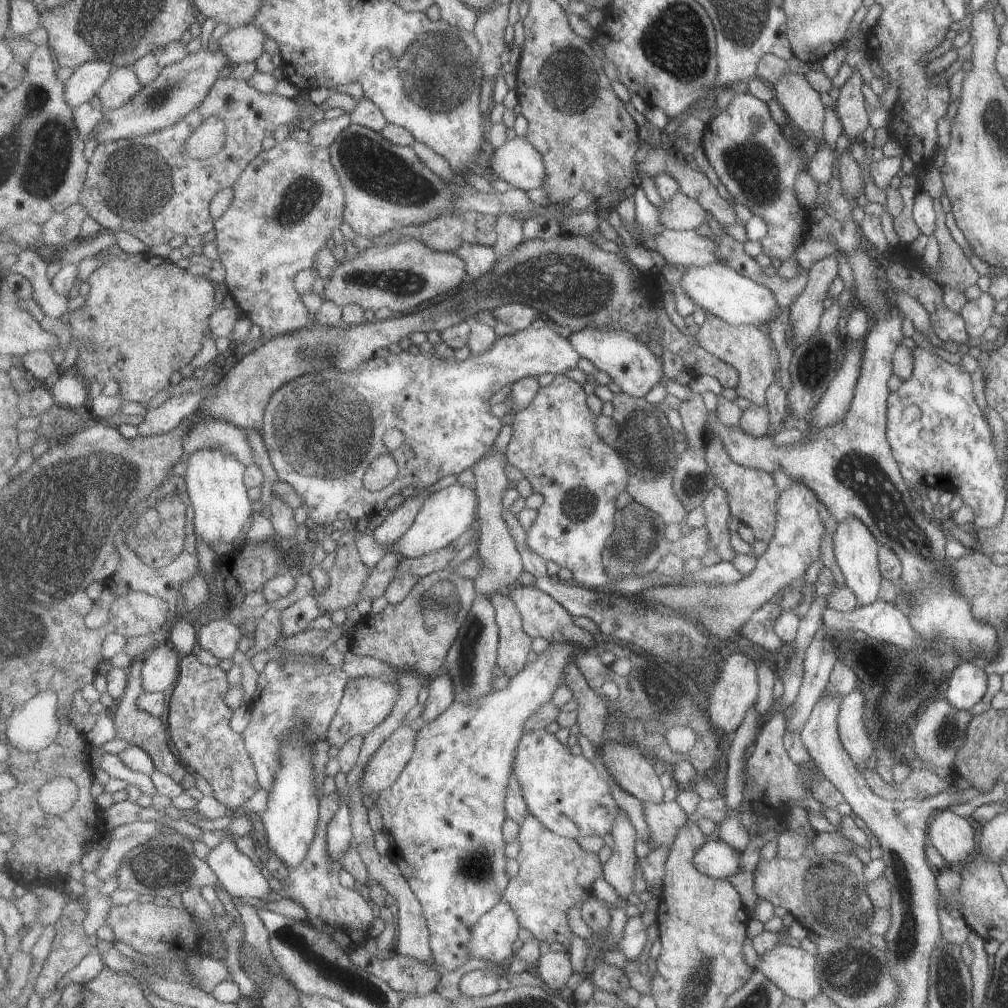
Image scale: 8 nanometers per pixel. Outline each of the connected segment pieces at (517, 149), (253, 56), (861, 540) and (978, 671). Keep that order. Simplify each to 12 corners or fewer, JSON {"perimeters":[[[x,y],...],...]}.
{"perimeters":[[[526,137],[496,148],[490,168],[525,192],[547,178],[544,156]],[[253,23],[230,29],[219,46],[233,63],[256,62],[268,36]],[[855,517],[831,535],[844,586],[860,606],[878,598],[881,544]],[[963,661],[949,673],[943,698],[969,709],[985,694],[982,664]]]}

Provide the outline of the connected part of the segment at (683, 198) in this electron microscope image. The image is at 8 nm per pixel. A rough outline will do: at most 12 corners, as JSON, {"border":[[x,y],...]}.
{"border":[[680,191],[660,210],[664,228],[697,230],[707,213],[697,199]]}

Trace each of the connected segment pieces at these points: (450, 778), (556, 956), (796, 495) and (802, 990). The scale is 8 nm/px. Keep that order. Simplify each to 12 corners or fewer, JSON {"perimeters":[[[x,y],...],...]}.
{"perimeters":[[[571,643],[455,700],[376,806],[434,966],[465,964],[508,888],[525,721]],[[553,951],[533,972],[553,990],[574,973],[569,955]],[[793,479],[750,575],[637,597],[737,640],[821,556],[820,498]],[[783,942],[755,968],[787,997],[821,993],[816,956]]]}

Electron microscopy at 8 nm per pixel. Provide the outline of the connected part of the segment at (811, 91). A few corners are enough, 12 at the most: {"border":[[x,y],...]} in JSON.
{"border":[[806,75],[774,85],[787,121],[819,148],[823,104]]}

